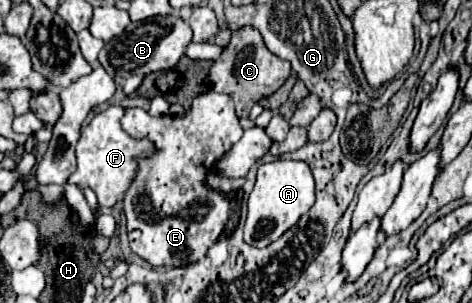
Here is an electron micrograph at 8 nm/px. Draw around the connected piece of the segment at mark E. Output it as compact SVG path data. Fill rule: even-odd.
M214 90L200 94L186 118L154 118L142 108L130 108L122 118L122 128L134 138L150 138L158 150L154 158L140 160L138 174L124 196L130 248L152 266L176 268L200 260L228 220L226 194L206 188L202 180L224 152L242 138L244 130L238 124L232 98Z

